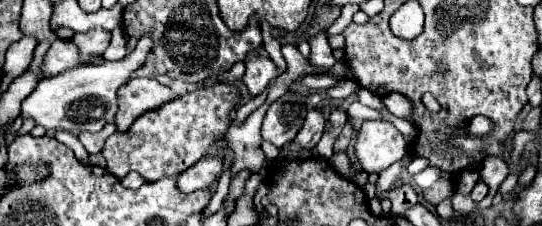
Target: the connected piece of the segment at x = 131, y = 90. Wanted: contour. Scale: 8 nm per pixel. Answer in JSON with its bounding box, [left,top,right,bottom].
[115,78,177,132]

